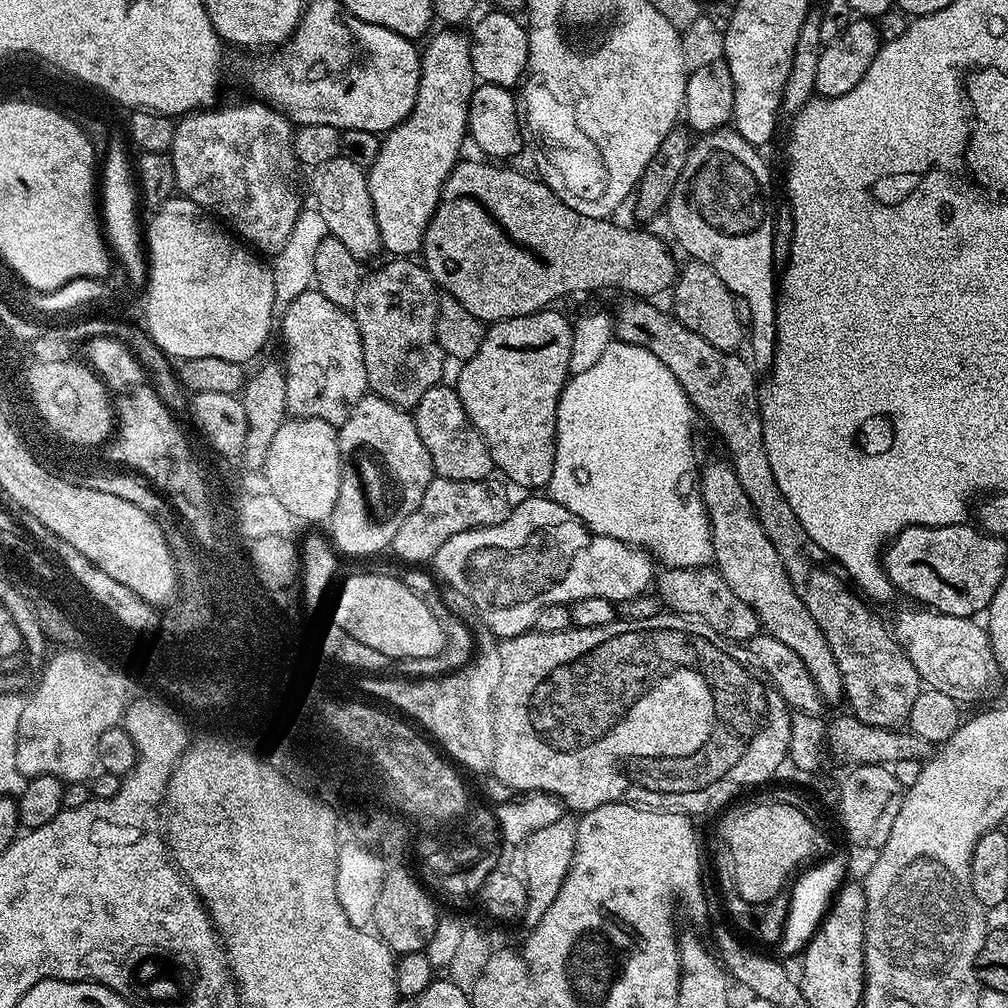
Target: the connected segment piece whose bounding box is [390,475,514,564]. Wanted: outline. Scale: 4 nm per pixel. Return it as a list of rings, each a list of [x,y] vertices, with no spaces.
[[[433,475],[430,486],[426,486],[426,494],[422,494],[422,502],[418,502],[402,526],[398,526],[398,534],[394,534],[390,552],[408,564],[431,561],[438,554],[438,546],[454,538],[454,534],[502,523],[511,514],[514,505],[512,500],[508,501],[508,491],[509,485],[500,478],[458,482],[454,478]]]

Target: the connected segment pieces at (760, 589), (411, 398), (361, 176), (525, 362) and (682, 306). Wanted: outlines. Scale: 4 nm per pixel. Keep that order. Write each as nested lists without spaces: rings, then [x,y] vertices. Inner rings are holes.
[[[731,463],[708,464],[699,469],[698,487],[704,509],[708,511],[708,525],[712,531],[712,559],[720,576],[750,606],[760,619],[761,629],[767,635],[778,638],[798,654],[814,678],[814,686],[818,686],[820,696],[829,705],[844,700],[842,674],[838,670],[838,662],[834,662],[834,654],[830,654],[830,646],[818,630],[818,622],[810,618],[810,610],[798,598],[782,562],[778,558],[778,550],[766,538],[766,530],[762,530],[762,522],[758,522],[754,506],[750,506],[750,498],[746,498],[746,490],[742,490],[742,482],[738,482]]]
[[[392,258],[389,264],[381,266],[377,272],[369,271],[364,277],[364,281],[358,286],[358,294],[354,298],[354,306],[350,309],[353,316],[356,317],[356,325],[360,331],[362,338],[362,354],[366,362],[366,378],[371,395],[381,396],[386,402],[390,402],[394,406],[405,410],[415,409],[417,402],[422,398],[422,394],[426,394],[426,390],[430,390],[434,385],[441,383],[444,372],[444,364],[446,365],[446,357],[444,351],[440,348],[440,343],[436,337],[436,306],[438,303],[438,289],[431,276],[428,275],[428,269],[423,263],[417,262],[412,258]]]
[[[338,155],[311,171],[312,200],[328,228],[329,235],[338,238],[342,246],[356,260],[366,262],[380,250],[380,232],[374,218],[373,203],[370,201],[367,173],[354,162]]]
[[[556,310],[535,312],[509,320],[497,320],[484,333],[482,346],[474,358],[463,361],[460,377],[454,381],[462,406],[482,434],[492,455],[493,465],[509,485],[526,490],[547,489],[554,474],[556,457],[556,411],[564,385],[570,379],[573,321]]]
[[[689,259],[688,265],[679,269],[675,284],[670,289],[672,296],[671,311],[681,324],[710,342],[724,352],[735,353],[746,336],[745,325],[738,322],[738,313],[734,310],[734,296],[732,291],[714,274],[710,266],[700,260]]]

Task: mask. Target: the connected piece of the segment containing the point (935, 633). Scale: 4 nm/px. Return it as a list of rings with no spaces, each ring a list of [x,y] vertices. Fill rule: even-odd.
[[[916,610],[920,612],[900,612],[896,616],[894,635],[897,644],[910,658],[914,670],[918,670],[921,681],[942,694],[950,694],[956,700],[980,700],[996,683],[1002,679],[996,655],[992,649],[992,637],[988,635],[985,625],[967,616],[944,616],[935,610]]]

